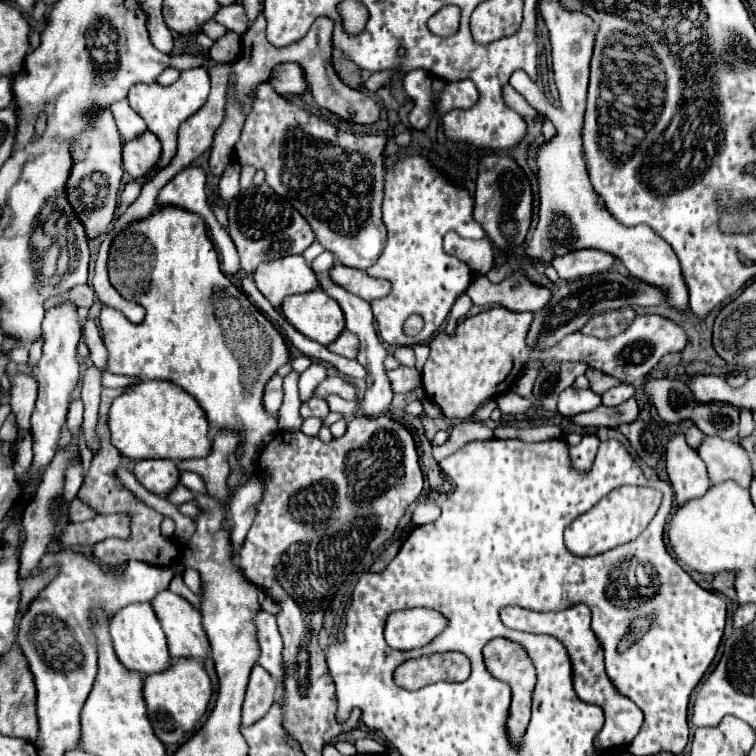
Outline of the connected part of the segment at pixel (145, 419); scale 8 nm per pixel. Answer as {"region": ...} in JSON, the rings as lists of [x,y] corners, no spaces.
{"region":[[[141,380],[139,384],[125,390],[123,396],[115,398],[111,412],[109,412],[109,430],[111,430],[111,444],[127,458],[133,460],[147,460],[147,458],[167,458],[167,460],[191,460],[191,458],[205,458],[211,454],[211,436],[209,436],[209,422],[199,406],[199,402],[187,394],[183,388],[167,382],[167,380]]]}

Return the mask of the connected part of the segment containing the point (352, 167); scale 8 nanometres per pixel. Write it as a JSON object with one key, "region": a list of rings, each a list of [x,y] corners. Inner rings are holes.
{"region":[[[269,82],[259,84],[255,92],[253,112],[247,116],[239,142],[235,144],[235,156],[239,164],[251,164],[265,172],[267,184],[283,198],[291,200],[295,210],[303,214],[303,218],[313,228],[319,244],[333,252],[337,262],[351,268],[369,268],[377,262],[383,252],[387,230],[381,220],[381,200],[383,200],[383,148],[388,142],[385,136],[353,136],[337,130],[333,124],[319,120],[311,112],[287,102],[283,96],[275,94]],[[329,144],[341,148],[339,154],[361,154],[363,162],[357,164],[351,158],[337,158],[337,162],[329,168]]]}

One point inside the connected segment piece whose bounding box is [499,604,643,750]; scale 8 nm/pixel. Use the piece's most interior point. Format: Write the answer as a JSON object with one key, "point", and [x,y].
{"point":[572,627]}

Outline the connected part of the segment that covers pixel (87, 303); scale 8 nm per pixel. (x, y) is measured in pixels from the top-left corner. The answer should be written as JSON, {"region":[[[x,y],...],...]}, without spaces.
{"region":[[[83,284],[83,286],[75,286],[73,290],[69,290],[69,298],[77,304],[77,306],[85,306],[85,308],[91,308],[93,300],[95,300],[95,292],[89,284]]]}

